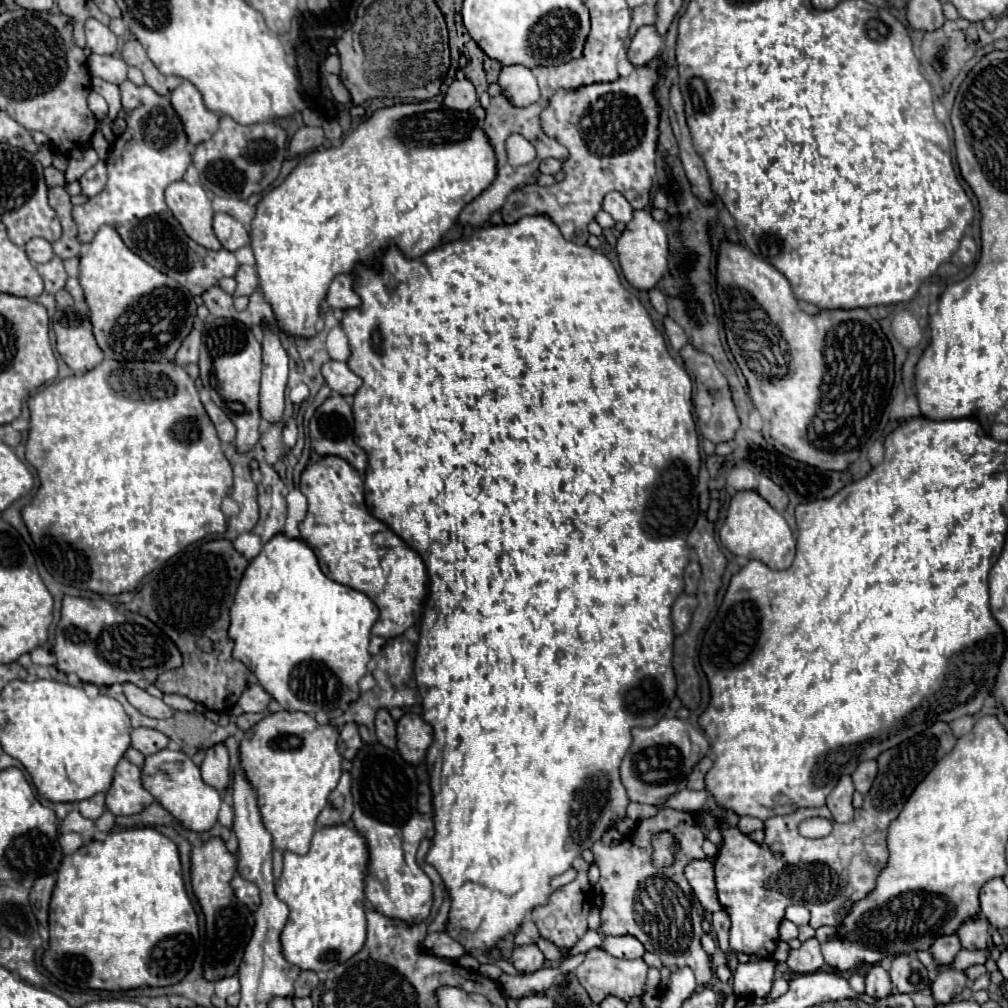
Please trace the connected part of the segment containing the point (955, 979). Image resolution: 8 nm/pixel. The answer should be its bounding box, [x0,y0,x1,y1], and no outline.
[931,967,967,1005]

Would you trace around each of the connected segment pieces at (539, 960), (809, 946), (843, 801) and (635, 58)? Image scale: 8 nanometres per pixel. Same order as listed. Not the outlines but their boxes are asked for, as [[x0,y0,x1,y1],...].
[[511,945,545,975],[787,937,823,973],[827,775,855,823],[627,25,663,67]]

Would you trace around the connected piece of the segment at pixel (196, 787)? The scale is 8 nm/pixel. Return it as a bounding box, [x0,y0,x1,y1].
[141,749,221,833]

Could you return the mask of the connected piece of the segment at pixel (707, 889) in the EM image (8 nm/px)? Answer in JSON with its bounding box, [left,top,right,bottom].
[685,859,721,913]

